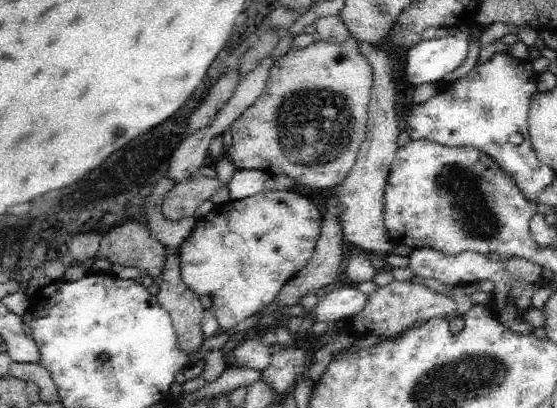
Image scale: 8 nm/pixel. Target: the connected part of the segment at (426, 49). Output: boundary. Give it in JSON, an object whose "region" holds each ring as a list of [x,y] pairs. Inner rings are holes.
{"region":[[[461,26],[459,34],[439,40],[423,40],[409,48],[403,56],[403,78],[413,84],[431,84],[443,80],[445,74],[457,70],[469,54],[471,26]]]}

